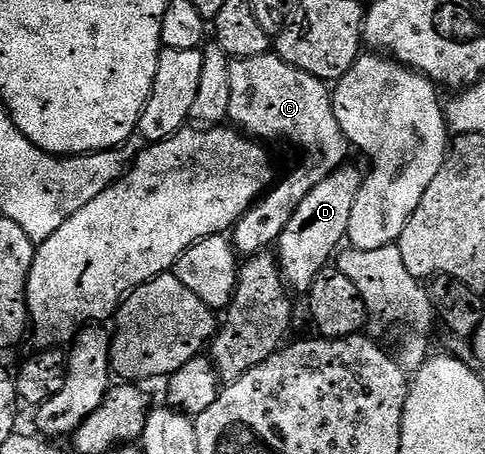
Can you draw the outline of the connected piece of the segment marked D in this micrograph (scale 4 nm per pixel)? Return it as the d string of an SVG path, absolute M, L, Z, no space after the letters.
M354 163L345 164L333 171L329 179L317 183L317 187L313 187L313 191L309 191L309 195L301 201L297 211L293 211L293 219L289 219L277 242L277 260L286 284L296 294L310 294L317 275L332 264L337 250L347 241L353 203L357 203L364 176L364 170L359 170Z

